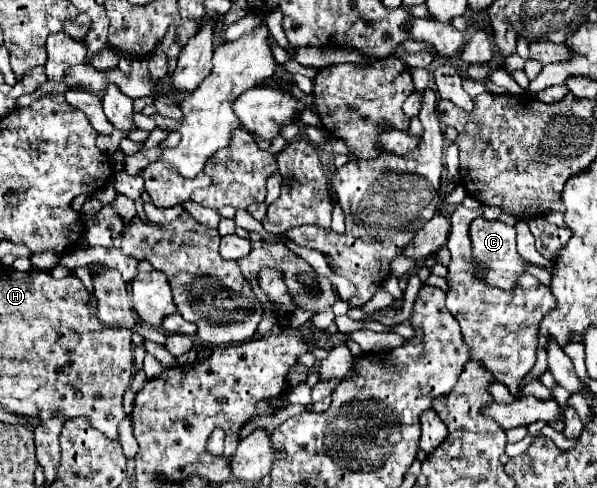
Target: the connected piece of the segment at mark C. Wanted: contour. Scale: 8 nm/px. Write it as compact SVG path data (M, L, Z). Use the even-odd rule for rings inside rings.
M477 218L471 222L471 236L473 236L473 254L475 260L483 262L489 266L489 270L485 272L485 282L497 288L511 288L515 284L515 280L519 280L519 276L525 272L527 260L523 256L519 256L517 246L515 246L515 226L509 226L501 220L485 220L485 218Z

